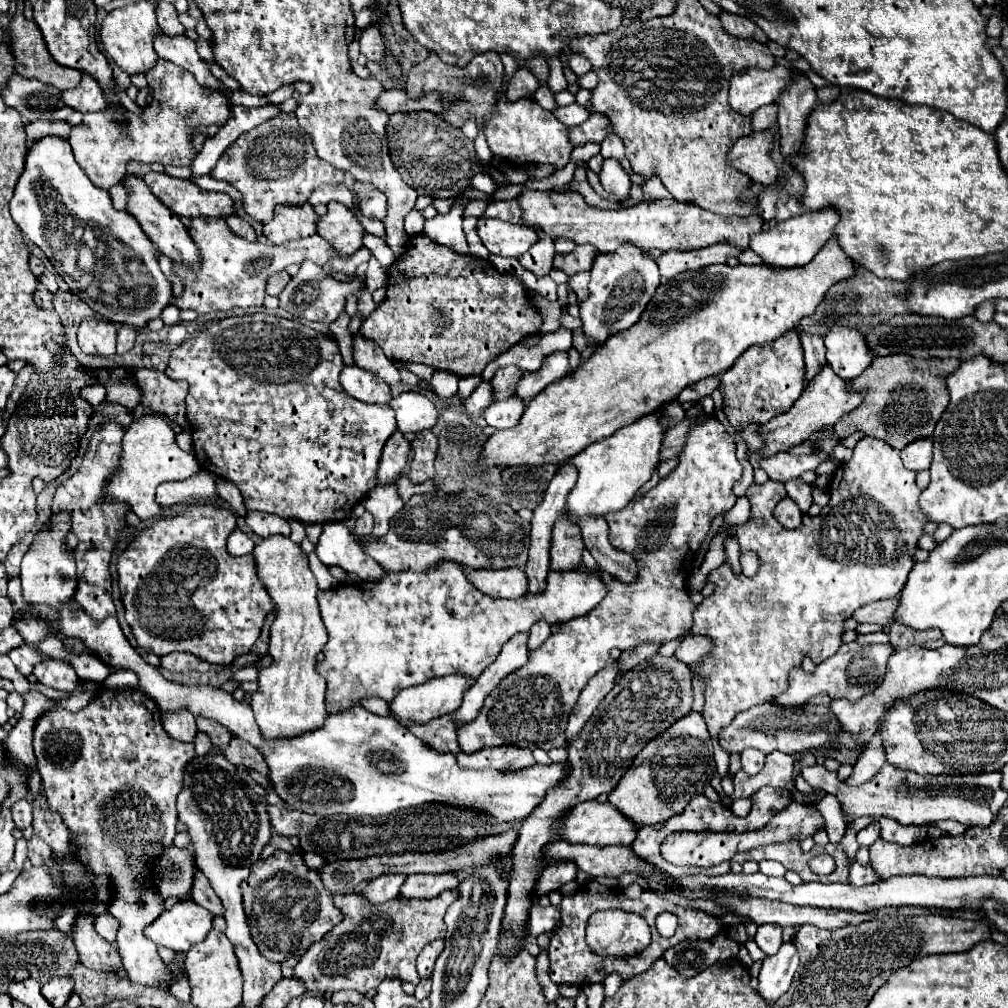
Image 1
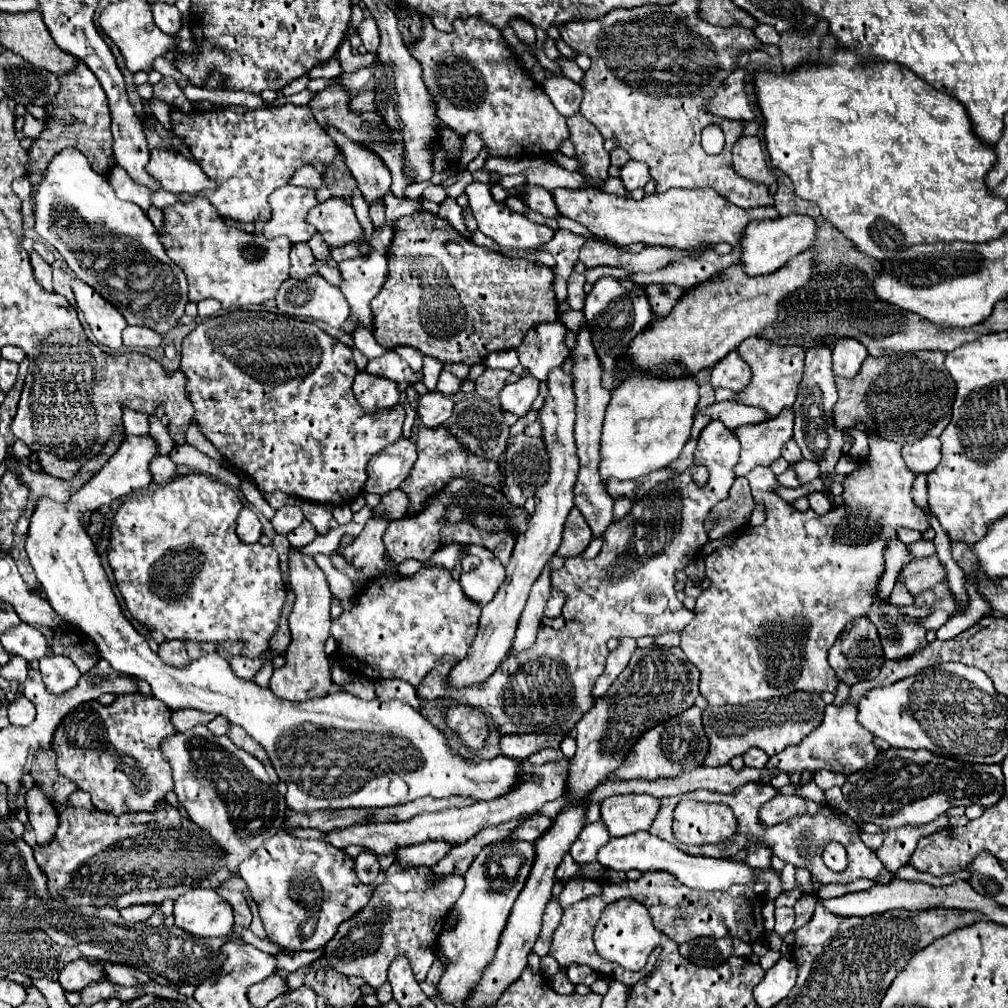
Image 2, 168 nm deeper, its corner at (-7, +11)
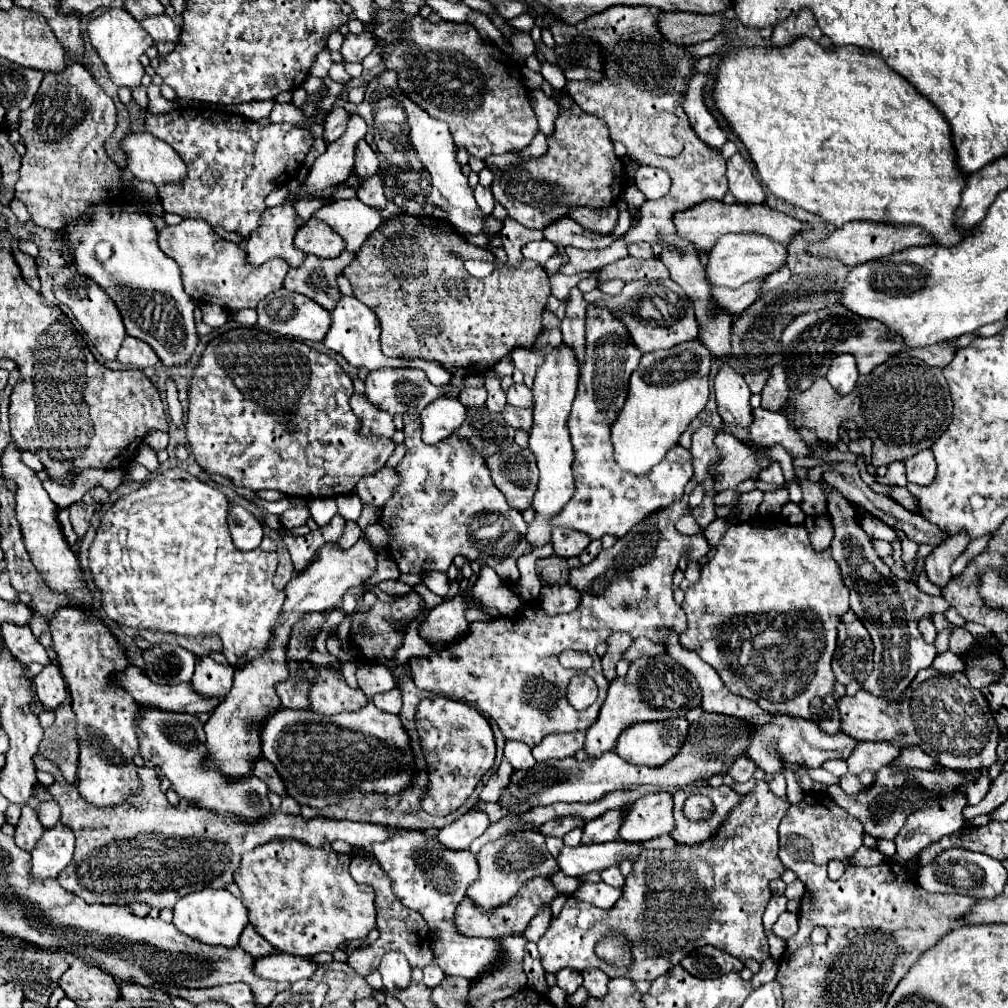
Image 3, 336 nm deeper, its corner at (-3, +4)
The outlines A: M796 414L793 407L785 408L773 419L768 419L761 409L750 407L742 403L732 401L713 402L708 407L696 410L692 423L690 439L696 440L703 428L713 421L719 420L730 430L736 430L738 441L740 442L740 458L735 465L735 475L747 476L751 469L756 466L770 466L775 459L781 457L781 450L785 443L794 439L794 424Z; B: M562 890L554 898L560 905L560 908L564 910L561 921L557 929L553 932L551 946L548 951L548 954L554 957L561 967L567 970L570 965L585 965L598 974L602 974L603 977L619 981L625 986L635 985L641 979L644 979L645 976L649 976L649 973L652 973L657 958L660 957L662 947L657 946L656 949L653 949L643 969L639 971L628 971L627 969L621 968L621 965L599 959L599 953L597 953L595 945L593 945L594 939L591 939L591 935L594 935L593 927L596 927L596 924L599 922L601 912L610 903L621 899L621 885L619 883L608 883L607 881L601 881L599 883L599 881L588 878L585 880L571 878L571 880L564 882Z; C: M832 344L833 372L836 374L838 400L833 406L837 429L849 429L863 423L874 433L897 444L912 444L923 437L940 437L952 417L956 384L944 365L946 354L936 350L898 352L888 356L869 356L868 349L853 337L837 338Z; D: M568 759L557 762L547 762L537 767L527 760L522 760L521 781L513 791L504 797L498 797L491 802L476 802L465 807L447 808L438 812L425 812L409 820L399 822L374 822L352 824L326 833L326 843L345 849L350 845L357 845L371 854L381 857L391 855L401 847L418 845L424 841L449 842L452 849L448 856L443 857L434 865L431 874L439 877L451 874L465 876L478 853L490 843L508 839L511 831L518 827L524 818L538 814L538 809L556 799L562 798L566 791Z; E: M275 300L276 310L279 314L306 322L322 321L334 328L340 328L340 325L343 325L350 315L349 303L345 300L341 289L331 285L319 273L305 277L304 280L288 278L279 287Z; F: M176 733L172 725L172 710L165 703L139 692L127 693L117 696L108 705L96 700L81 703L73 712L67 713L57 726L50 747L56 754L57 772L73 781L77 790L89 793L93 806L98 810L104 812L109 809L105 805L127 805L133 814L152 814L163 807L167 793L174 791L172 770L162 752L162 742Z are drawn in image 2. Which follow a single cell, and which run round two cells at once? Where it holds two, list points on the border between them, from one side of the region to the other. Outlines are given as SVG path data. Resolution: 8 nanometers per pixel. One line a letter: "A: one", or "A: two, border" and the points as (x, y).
A: two, border (767, 418), (761, 422), (743, 424), (736, 430)
B: two, border (601, 883), (600, 891), (597, 895), (586, 896), (581, 900), (577, 900), (564, 910)
C: two, border (868, 356), (862, 361), (855, 376), (836, 376)
D: two, border (523, 818), (519, 817), (495, 826), (482, 828), (463, 843), (452, 847)
E: one
F: one

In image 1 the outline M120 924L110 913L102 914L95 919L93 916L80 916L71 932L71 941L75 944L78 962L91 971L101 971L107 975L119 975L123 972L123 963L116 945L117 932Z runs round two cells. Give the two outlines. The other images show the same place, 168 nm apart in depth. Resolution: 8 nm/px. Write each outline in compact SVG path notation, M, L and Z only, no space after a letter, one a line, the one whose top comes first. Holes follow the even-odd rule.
M108 912L102 914L102 916L98 915L94 922L94 931L96 931L103 940L110 942L112 945L116 944L119 927L118 919L114 918L114 916Z
M80 916L74 931L71 932L78 962L91 971L101 971L107 975L122 974L123 963L117 945L103 940L94 931L94 922L93 916Z

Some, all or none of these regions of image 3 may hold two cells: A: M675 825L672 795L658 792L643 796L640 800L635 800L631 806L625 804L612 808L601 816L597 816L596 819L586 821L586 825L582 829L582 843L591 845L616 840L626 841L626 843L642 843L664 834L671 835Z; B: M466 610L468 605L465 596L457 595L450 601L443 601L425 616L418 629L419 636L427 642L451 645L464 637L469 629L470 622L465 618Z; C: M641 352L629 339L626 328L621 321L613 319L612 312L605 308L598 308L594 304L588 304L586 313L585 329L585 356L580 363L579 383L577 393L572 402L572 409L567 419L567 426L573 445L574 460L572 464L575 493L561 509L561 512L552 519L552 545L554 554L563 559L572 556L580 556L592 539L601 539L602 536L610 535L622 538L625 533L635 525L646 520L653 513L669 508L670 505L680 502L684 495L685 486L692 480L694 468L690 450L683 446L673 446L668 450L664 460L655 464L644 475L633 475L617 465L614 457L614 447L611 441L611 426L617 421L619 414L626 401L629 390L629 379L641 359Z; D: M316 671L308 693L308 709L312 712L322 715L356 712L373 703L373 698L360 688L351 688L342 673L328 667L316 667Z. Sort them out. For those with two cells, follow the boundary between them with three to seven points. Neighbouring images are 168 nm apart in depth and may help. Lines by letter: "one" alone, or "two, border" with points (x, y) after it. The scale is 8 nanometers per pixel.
A: two, border (631, 806), (622, 815), (621, 825), (617, 832), (620, 839)
B: one
C: two, border (554, 527), (562, 526), (583, 531), (591, 539)
D: one

